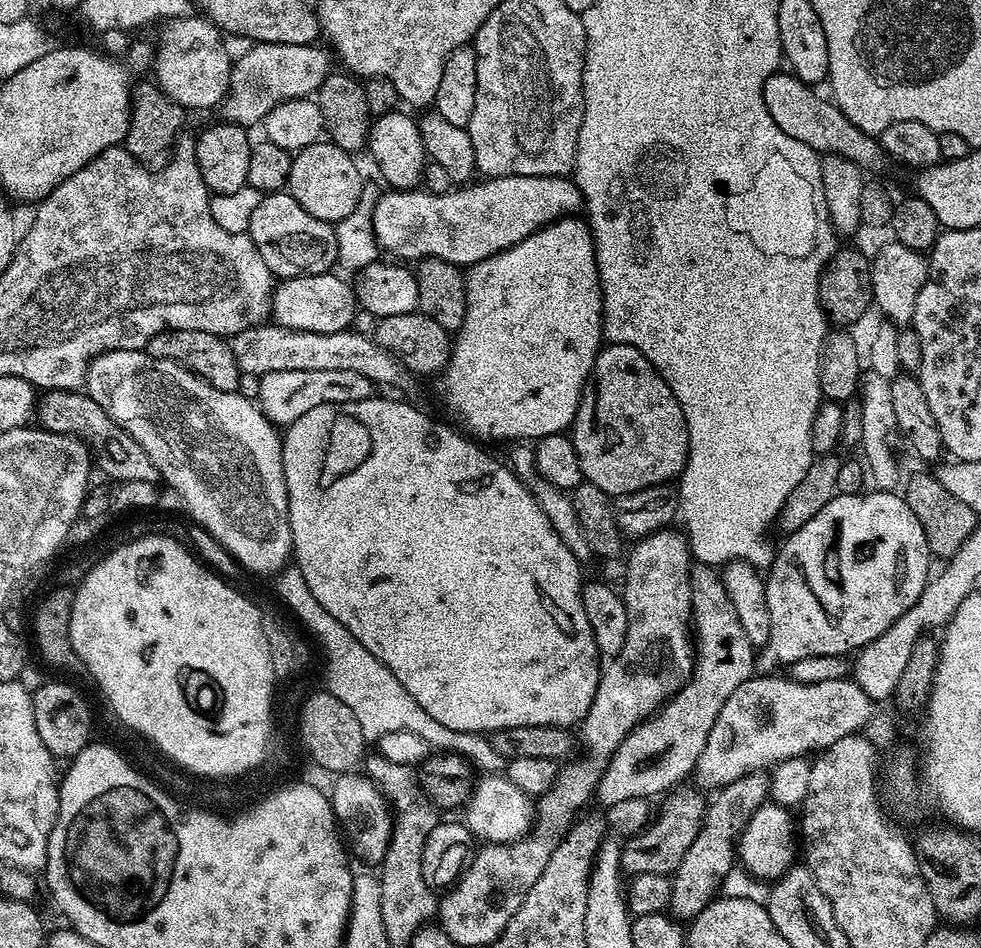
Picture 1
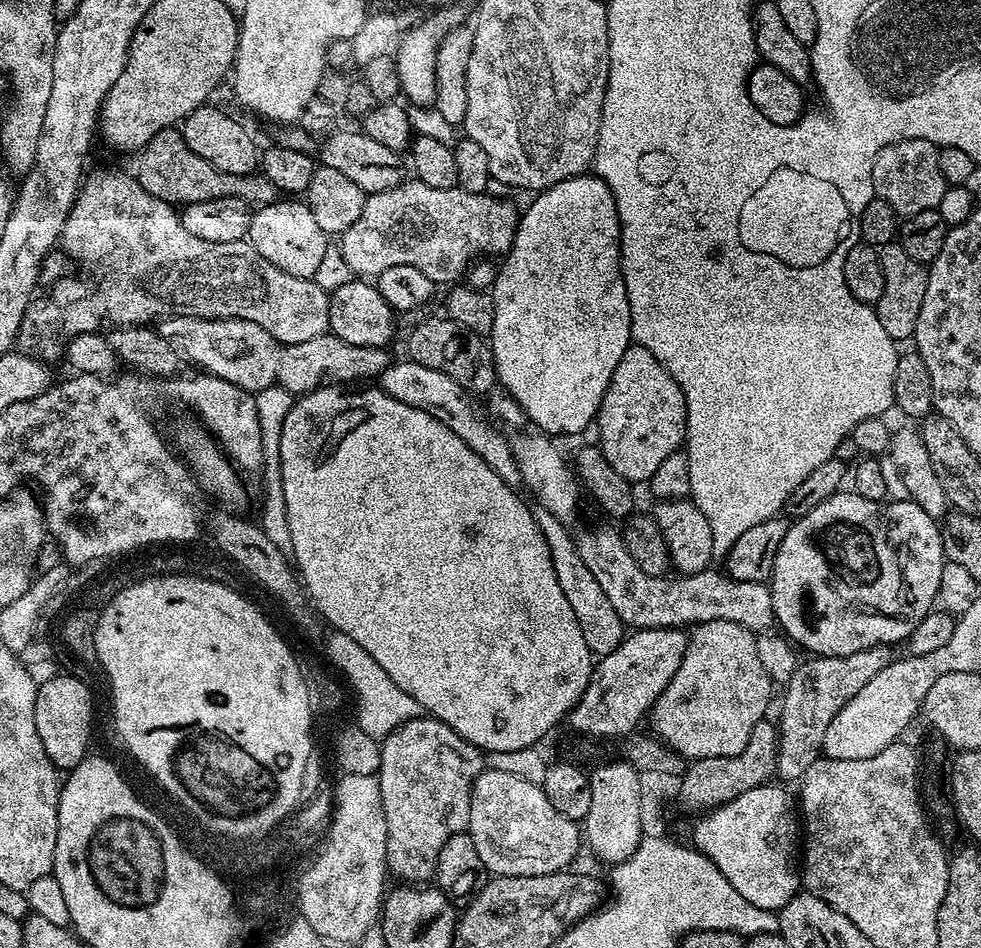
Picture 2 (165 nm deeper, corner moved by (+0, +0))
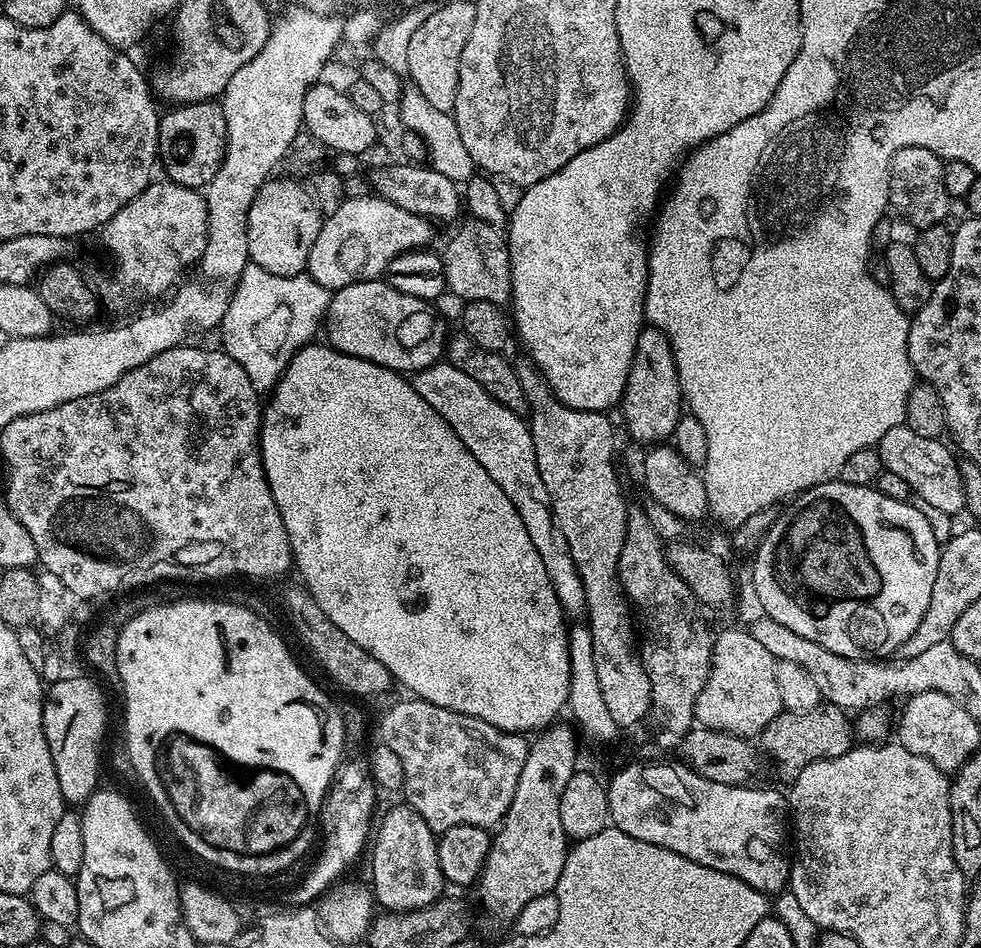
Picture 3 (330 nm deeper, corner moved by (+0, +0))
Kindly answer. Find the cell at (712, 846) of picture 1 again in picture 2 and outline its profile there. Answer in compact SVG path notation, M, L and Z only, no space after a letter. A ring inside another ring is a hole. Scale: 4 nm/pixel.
M879 644L866 650L858 650L858 654L850 654L849 656L813 655L808 658L812 660L806 661L805 664L804 661L797 663L790 682L783 689L784 701L780 704L776 742L775 775L777 777L799 781L806 774L806 770L810 770L810 766L814 766L814 762L821 759L822 738L826 736L830 722L834 722L834 714L838 714L838 710L842 710L842 706L846 706L846 702L850 698L854 698L854 694L858 694L858 690L862 690L862 686L866 686L866 682L870 682L870 678L874 678L874 674L878 674L881 670L886 670L886 666L890 666L894 659L892 652L893 649L889 645Z

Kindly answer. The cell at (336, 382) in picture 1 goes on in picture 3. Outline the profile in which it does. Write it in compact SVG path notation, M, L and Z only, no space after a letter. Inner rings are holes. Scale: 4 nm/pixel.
M441 362L431 364L411 377L414 390L430 402L442 418L462 438L466 450L474 454L474 458L502 486L502 494L514 502L514 510L522 518L522 526L526 526L526 534L530 534L530 542L534 542L534 550L542 558L542 566L546 566L546 574L550 574L550 582L554 586L554 594L561 608L569 617L583 617L588 611L586 606L586 590L582 590L582 578L578 578L578 566L574 566L574 558L570 558L570 546L566 546L566 538L562 530L558 530L556 520L552 517L550 494L546 494L546 486L542 486L542 474L538 474L538 462L534 458L534 442L529 425L522 421L521 413L512 412L502 402L498 402L470 374L462 374L453 364Z

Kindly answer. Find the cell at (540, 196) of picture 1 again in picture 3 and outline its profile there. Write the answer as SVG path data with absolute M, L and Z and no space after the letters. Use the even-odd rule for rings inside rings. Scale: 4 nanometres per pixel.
M380 195L349 196L340 203L338 210L334 210L334 214L323 217L318 238L310 250L307 275L314 277L322 286L333 290L350 286L354 282L383 277L396 256L427 249L431 245L428 243L432 240L432 228L433 221L418 214L410 214L410 210L402 210L402 206L394 206L394 202L384 200Z

